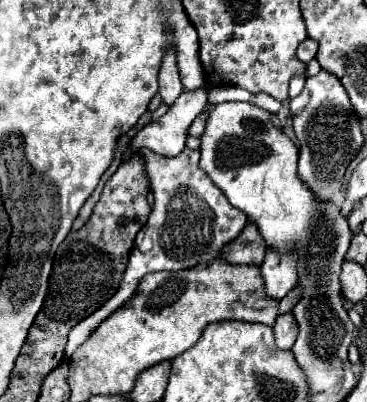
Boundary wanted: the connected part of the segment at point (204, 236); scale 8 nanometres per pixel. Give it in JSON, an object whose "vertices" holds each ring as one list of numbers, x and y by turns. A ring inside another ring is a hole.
{"vertices":[[147,148,135,150,139,156,145,158,147,166,147,176,149,184,155,196,153,210,149,214,147,224,141,228,137,234,133,248,129,252,127,268,123,274,123,280,113,294,113,298,97,308,91,316,83,318,79,324,75,324,69,332,69,342,65,348,65,360,71,358,75,348,83,344,91,332,111,314,115,312,121,304,125,304,133,292,137,290,141,278,149,272,159,272,159,270,185,270,185,268,195,268,199,264,209,264,213,258,219,256,221,248,229,244,233,238,239,236,239,232,247,224,247,216,233,208,229,200,223,196,215,184,211,184,209,176,199,168,199,150,185,148,181,154,167,158,159,156],[207,228,207,230,205,230]]}

